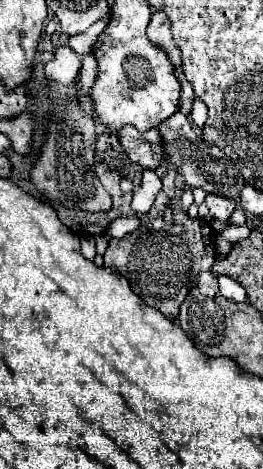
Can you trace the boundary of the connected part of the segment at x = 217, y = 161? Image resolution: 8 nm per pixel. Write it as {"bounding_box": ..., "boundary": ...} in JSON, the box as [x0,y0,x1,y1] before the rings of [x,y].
{"bounding_box":[157,111,245,201],"boundary":[[[181,111],[173,113],[173,117],[165,119],[161,125],[157,125],[157,129],[159,129],[161,141],[163,141],[165,161],[179,169],[185,187],[189,187],[189,189],[199,187],[205,193],[213,193],[213,195],[221,195],[221,197],[229,197],[233,201],[239,201],[239,191],[245,185],[245,179],[237,171],[235,163],[225,153],[221,153],[219,147],[207,145],[203,141],[201,133],[197,133],[193,129],[189,119]]]}

